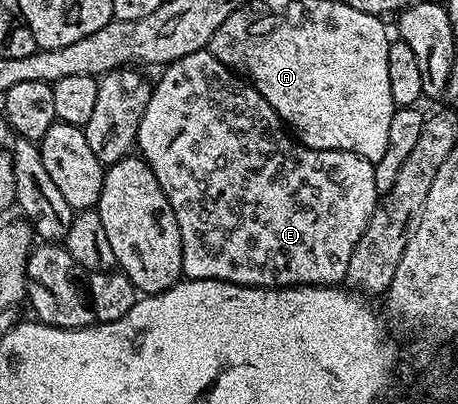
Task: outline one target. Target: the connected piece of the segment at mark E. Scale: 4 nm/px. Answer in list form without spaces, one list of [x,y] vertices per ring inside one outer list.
[[[207,49],[191,53],[164,68],[161,80],[152,88],[149,104],[141,118],[137,130],[136,150],[140,158],[149,164],[153,176],[157,179],[175,213],[175,221],[181,234],[183,249],[183,265],[181,270],[185,279],[218,279],[224,283],[237,283],[240,287],[331,287],[340,284],[347,273],[347,261],[351,261],[351,253],[363,237],[363,229],[377,208],[379,198],[375,189],[375,173],[373,164],[367,162],[350,151],[316,151],[305,146],[296,138],[289,139],[285,135],[286,124],[271,109],[263,96],[257,92],[252,83],[240,74],[234,73],[222,65]]]

